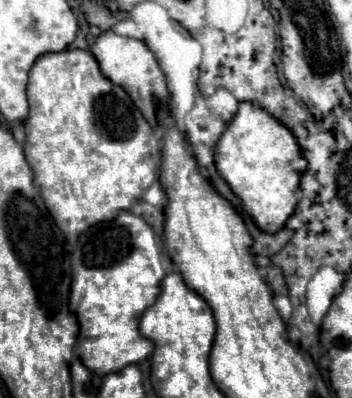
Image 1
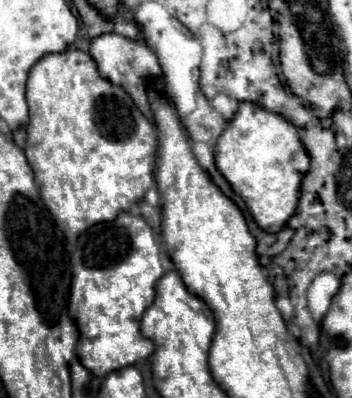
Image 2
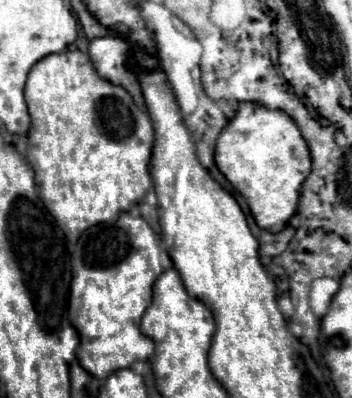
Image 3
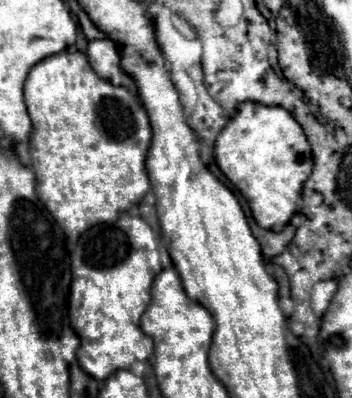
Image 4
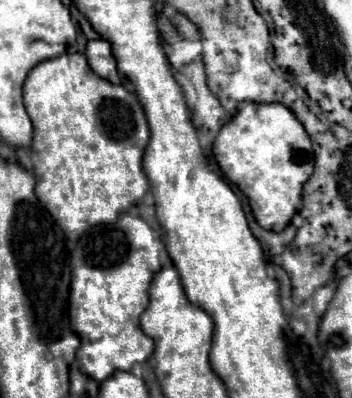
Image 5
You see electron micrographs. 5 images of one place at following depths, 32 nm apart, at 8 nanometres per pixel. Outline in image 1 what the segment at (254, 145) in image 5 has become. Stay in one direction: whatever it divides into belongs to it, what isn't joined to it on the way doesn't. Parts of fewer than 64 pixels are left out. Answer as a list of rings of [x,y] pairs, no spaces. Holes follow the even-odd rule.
[[[240,102],[236,116],[228,122],[224,134],[220,136],[220,140],[216,144],[214,160],[216,160],[218,174],[228,182],[230,190],[240,198],[244,212],[252,216],[252,220],[256,222],[256,226],[262,232],[272,234],[272,232],[278,232],[280,228],[284,228],[286,220],[292,216],[292,212],[296,208],[294,190],[300,184],[300,172],[304,172],[304,168],[306,168],[306,160],[300,156],[300,148],[298,148],[292,132],[288,132],[288,128],[284,124],[280,124],[272,114],[268,114],[264,108],[256,106],[254,102]]]

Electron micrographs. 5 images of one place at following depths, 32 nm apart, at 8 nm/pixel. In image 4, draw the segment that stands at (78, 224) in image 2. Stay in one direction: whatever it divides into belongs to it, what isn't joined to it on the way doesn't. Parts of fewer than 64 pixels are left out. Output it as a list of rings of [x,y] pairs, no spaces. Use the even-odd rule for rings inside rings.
[[[62,52],[40,60],[26,78],[24,100],[32,118],[30,160],[36,174],[36,192],[40,202],[54,216],[58,226],[70,236],[78,238],[84,230],[96,224],[112,224],[120,212],[138,204],[150,190],[146,172],[146,156],[152,142],[152,128],[146,110],[136,102],[124,86],[114,86],[102,80],[92,70],[86,54]]]

